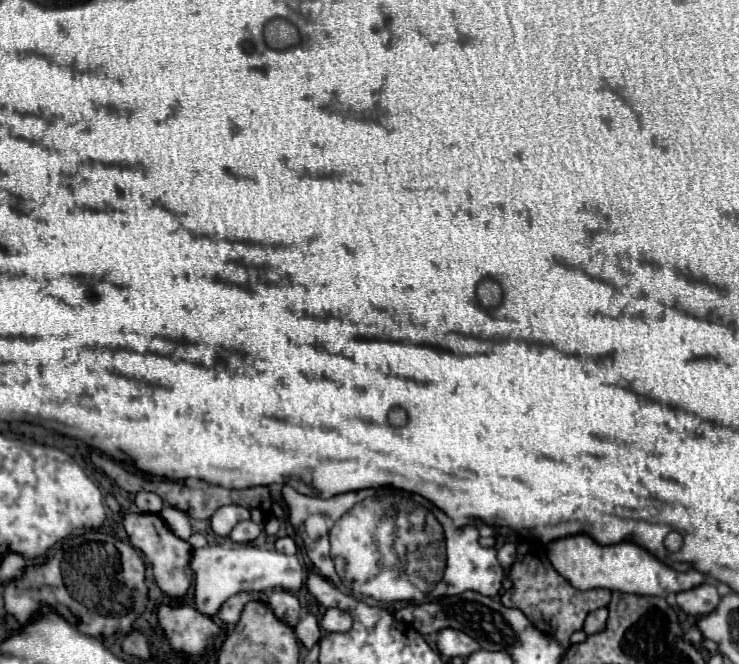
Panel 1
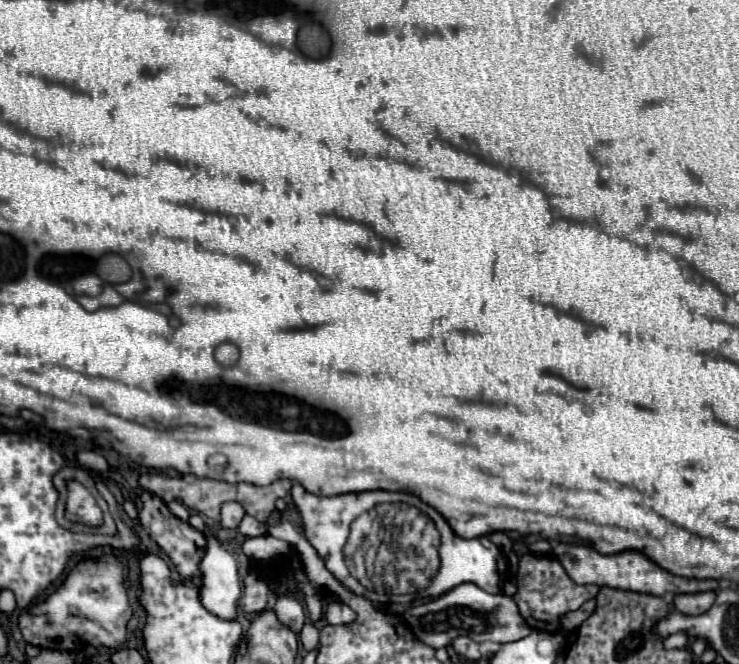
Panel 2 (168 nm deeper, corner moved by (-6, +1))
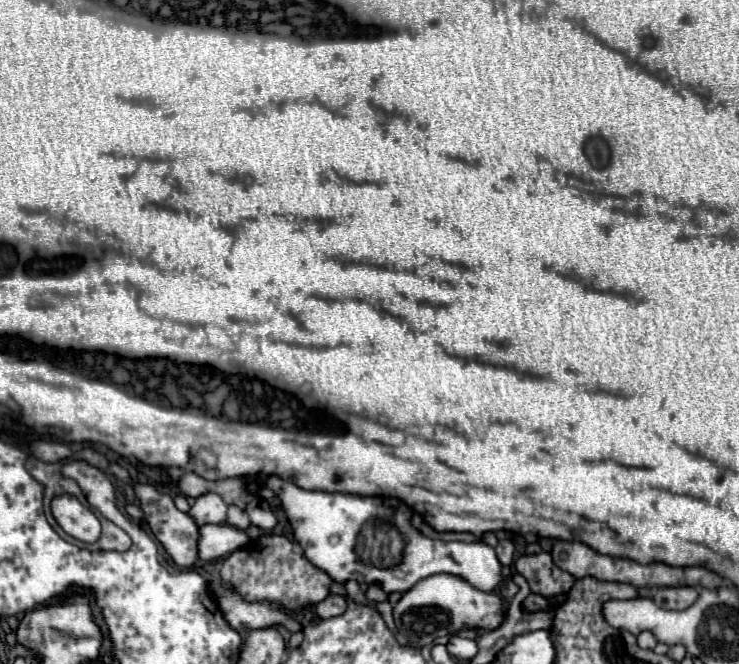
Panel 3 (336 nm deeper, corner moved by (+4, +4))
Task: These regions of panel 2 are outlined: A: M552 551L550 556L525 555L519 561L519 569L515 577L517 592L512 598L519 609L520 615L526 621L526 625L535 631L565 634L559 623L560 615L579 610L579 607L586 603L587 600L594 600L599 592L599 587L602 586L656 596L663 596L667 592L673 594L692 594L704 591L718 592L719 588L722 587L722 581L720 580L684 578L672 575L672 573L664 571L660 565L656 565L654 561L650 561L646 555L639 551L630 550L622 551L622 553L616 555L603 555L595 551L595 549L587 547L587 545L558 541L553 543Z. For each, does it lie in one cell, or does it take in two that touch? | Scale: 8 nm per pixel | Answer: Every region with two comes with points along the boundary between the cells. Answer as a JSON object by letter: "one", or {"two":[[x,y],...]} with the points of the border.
{"A":{"two":[[552,554],[564,568],[565,572],[578,584],[592,583],[598,587]]}}

